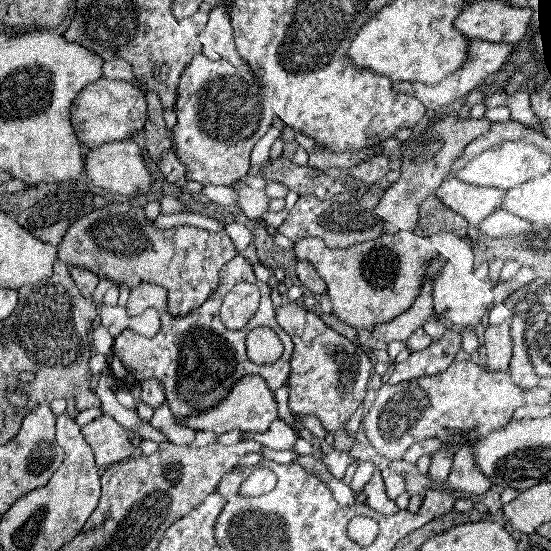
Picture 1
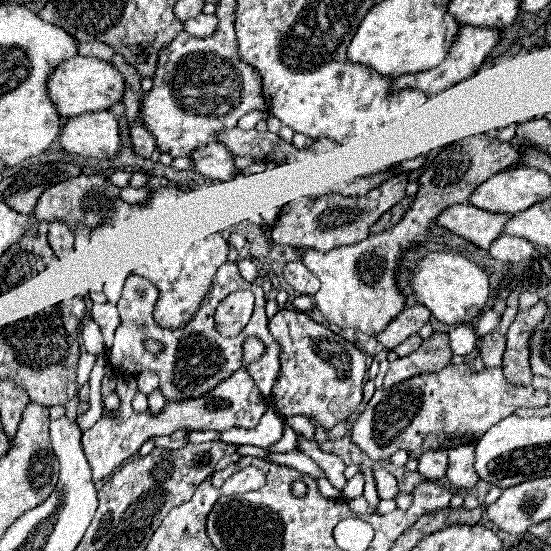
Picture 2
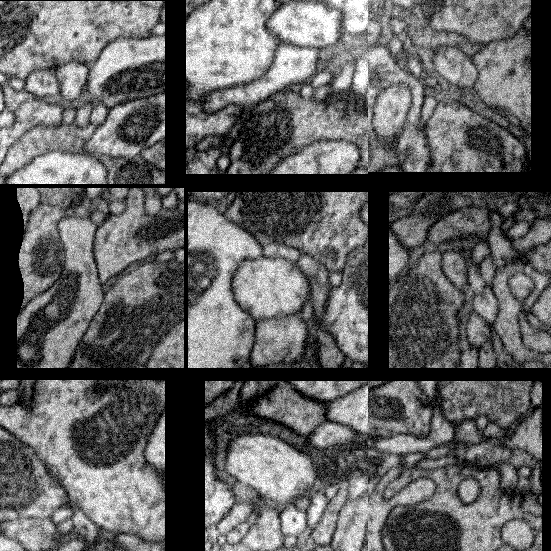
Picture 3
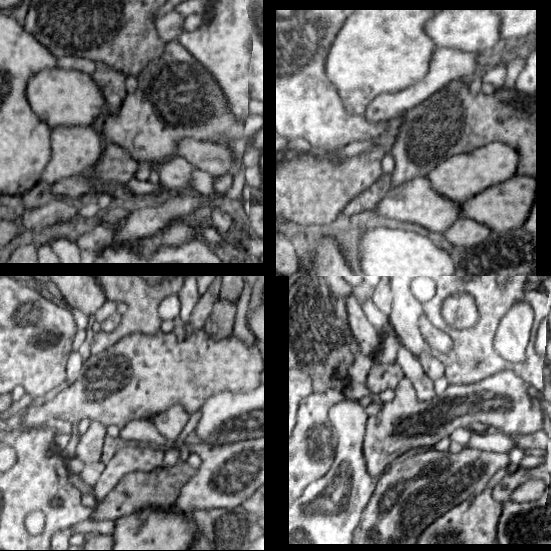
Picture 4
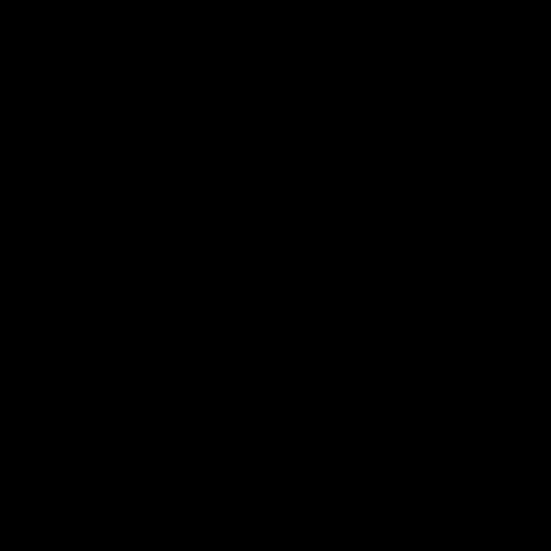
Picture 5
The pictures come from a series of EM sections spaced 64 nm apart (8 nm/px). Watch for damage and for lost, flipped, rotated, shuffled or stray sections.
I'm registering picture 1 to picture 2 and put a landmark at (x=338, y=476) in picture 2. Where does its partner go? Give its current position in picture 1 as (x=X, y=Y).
(x=346, y=473)

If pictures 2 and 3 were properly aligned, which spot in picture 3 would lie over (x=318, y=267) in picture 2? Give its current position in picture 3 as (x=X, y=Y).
(x=476, y=59)

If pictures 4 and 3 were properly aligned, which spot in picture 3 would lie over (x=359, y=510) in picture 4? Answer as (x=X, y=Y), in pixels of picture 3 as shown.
(x=88, y=321)

